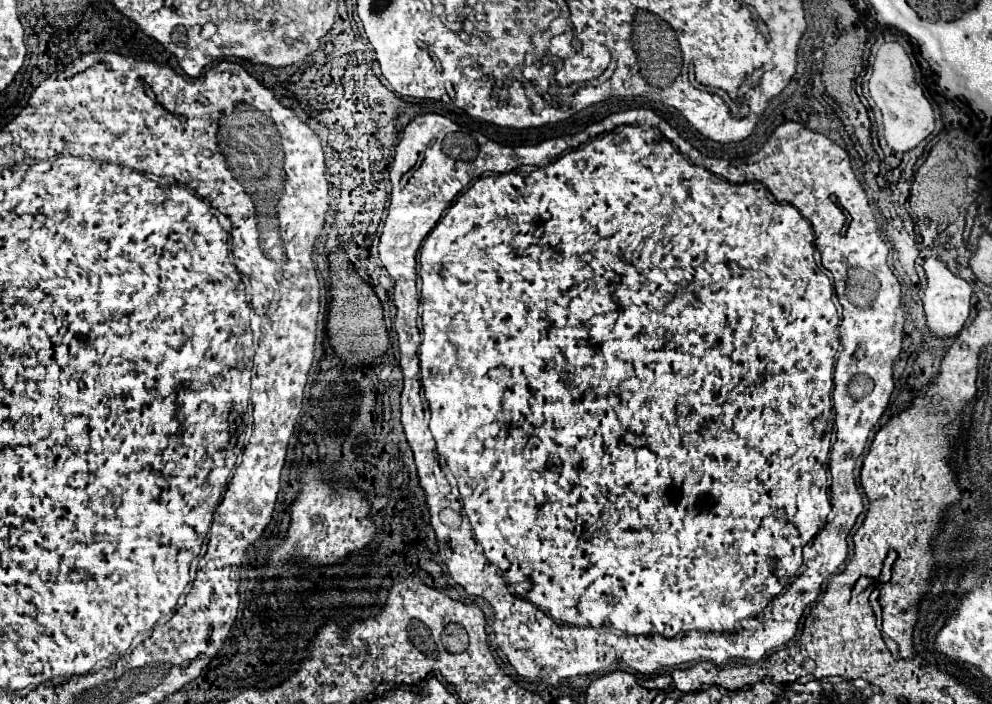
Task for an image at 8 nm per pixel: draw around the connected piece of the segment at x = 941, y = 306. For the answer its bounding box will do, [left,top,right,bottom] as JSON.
[922,258,970,338]

